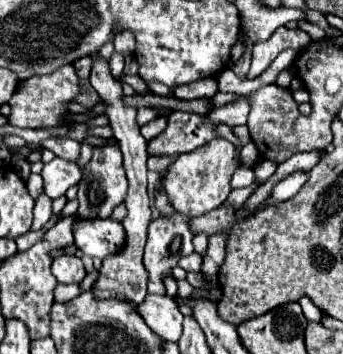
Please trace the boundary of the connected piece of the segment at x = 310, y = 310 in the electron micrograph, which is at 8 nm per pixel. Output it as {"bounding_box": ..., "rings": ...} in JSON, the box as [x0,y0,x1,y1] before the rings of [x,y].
{"bounding_box":[299,296,323,322],"rings":[[[303,296],[303,298],[299,300],[299,304],[301,304],[301,308],[303,308],[303,312],[305,312],[305,318],[307,318],[307,320],[321,322],[323,312],[313,304],[313,300],[309,300],[309,296]]]}

